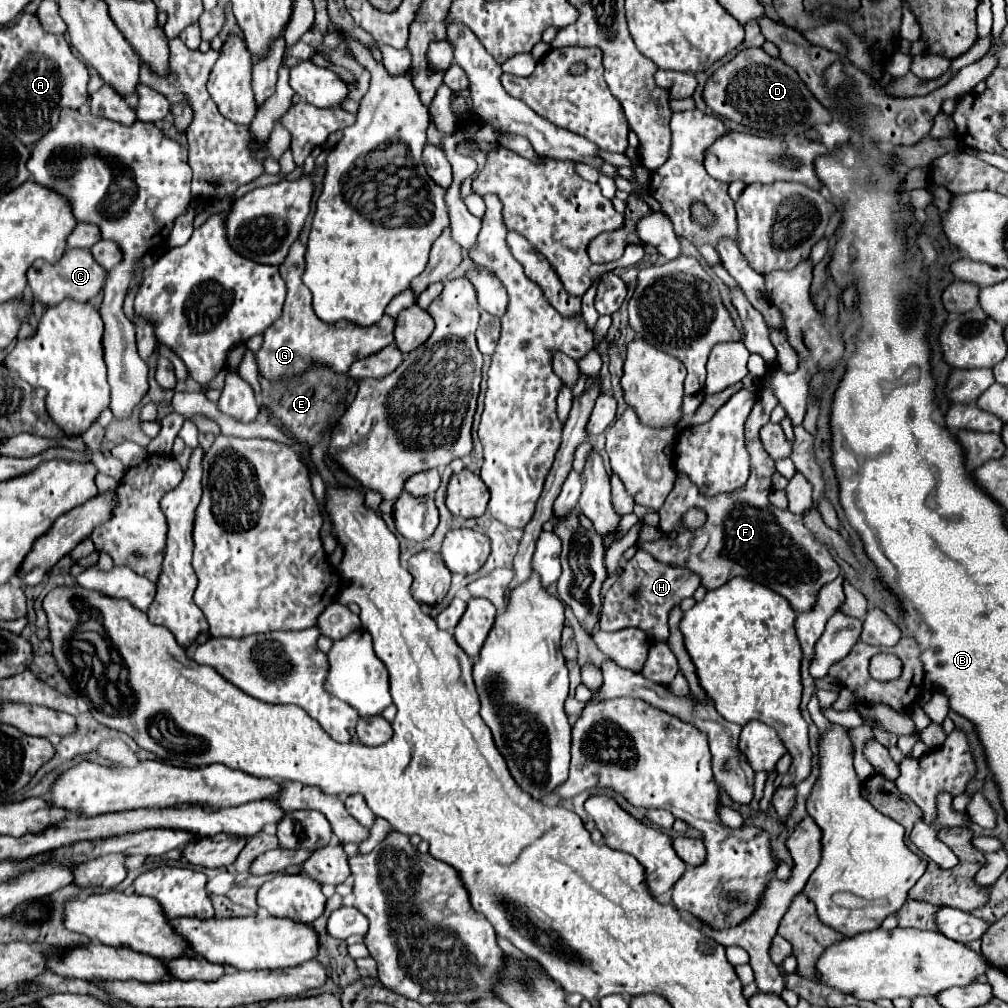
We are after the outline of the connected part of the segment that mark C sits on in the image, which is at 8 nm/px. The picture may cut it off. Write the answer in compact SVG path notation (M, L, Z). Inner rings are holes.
M67 249L63 253L61 261L55 265L41 261L41 259L35 261L27 271L27 281L29 281L33 297L37 301L41 301L43 305L61 303L61 299L65 299L65 297L71 297L75 301L89 301L91 297L95 297L101 291L101 287L105 283L105 271L93 259L89 249Z

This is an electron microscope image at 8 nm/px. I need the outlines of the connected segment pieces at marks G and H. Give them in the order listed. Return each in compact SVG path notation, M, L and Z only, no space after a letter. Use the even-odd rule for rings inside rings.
M301 241L293 243L287 259L279 265L279 271L283 281L287 283L287 301L283 307L283 315L263 333L265 341L255 353L259 373L271 383L281 383L299 377L315 365L325 369L337 369L337 373L347 373L351 363L357 361L357 357L369 357L393 343L395 319L391 319L389 315L383 315L381 321L373 323L373 327L357 327L347 321L329 325L317 319L311 307L311 291L301 281L301 275L305 271L305 247L301 245Z
M639 549L635 557L623 565L623 573L619 575L617 583L605 593L599 627L601 631L611 631L611 633L627 627L637 627L647 633L651 643L667 641L669 611L675 605L679 605L685 597L691 597L697 587L699 587L699 577L695 573L689 573L687 569L679 569L679 567L669 567L669 565L665 567L663 563L655 561L647 551ZM635 587L641 587L637 599L631 597Z

